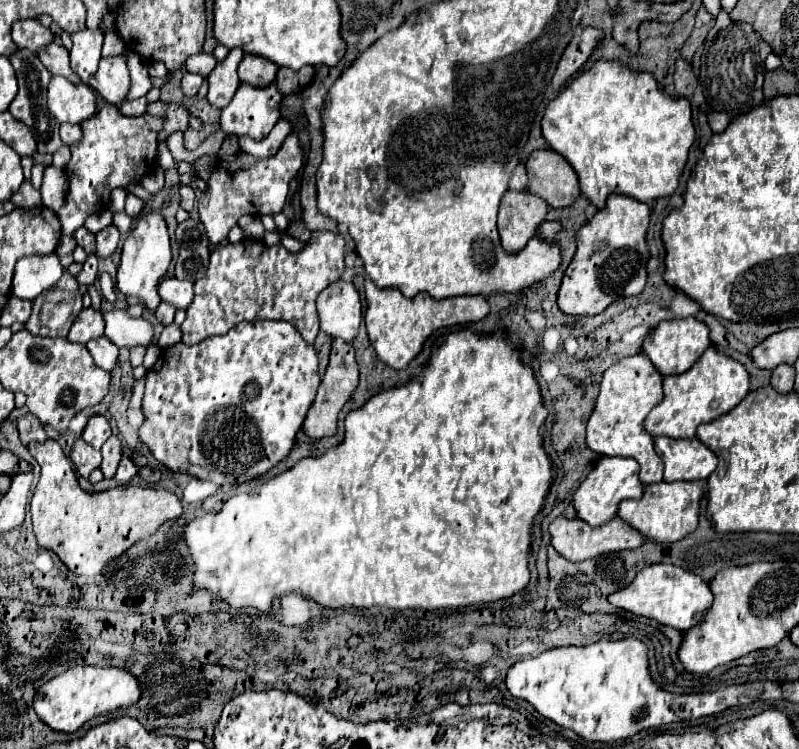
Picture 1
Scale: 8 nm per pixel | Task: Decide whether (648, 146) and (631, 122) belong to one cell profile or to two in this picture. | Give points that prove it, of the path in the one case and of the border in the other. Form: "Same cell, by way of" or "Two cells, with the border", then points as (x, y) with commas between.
Same cell, by way of (642, 138)

